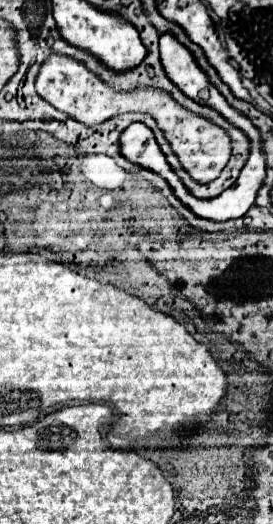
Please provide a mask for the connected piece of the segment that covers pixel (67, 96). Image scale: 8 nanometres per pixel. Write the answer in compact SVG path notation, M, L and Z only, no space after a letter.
M51 54L51 58L41 66L35 88L37 88L37 94L45 102L49 102L53 108L65 112L69 118L73 118L85 126L101 124L117 114L125 114L125 112L145 112L145 114L153 116L157 126L163 130L167 142L171 144L173 154L179 158L181 166L199 184L207 184L207 182L215 180L221 174L221 170L225 168L225 164L229 162L231 140L225 134L225 130L221 130L213 122L193 114L193 112L185 110L163 90L143 88L143 90L135 90L135 92L115 92L109 86L105 86L95 74L87 72L87 68L81 62L77 62L69 56L59 56L59 54Z

